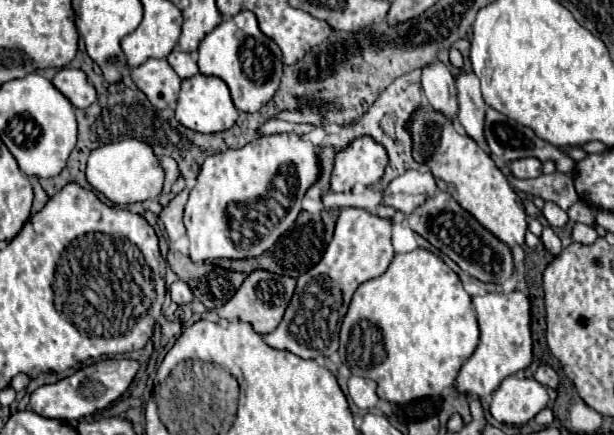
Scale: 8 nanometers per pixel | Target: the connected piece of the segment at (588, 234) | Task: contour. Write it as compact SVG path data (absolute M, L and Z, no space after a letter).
M577 222L577 224L573 226L571 238L573 238L575 242L581 242L581 244L593 244L593 242L597 240L597 232L595 232L595 228Z

